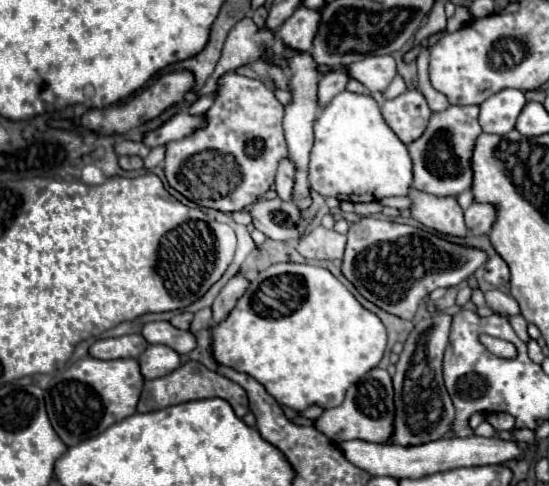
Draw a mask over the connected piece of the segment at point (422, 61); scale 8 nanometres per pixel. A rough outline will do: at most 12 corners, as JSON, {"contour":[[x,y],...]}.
{"contour":[[429,46],[417,56],[417,88],[433,112],[449,108],[449,100],[431,86]]}

